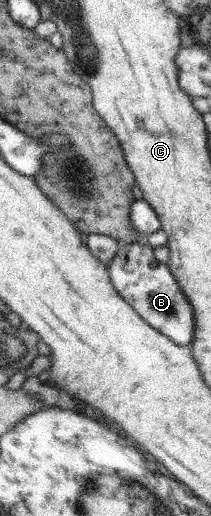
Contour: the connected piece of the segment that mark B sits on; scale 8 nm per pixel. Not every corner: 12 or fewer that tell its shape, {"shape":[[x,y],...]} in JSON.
{"shape":[[148,244],[107,261],[117,294],[151,328],[189,346],[189,303]]}

